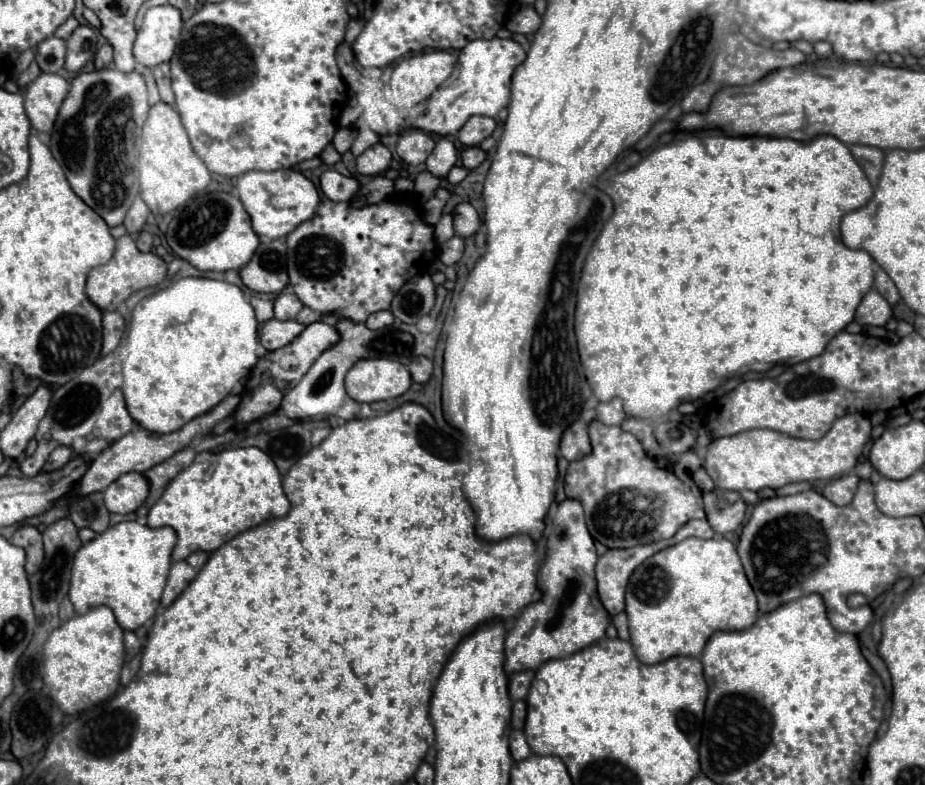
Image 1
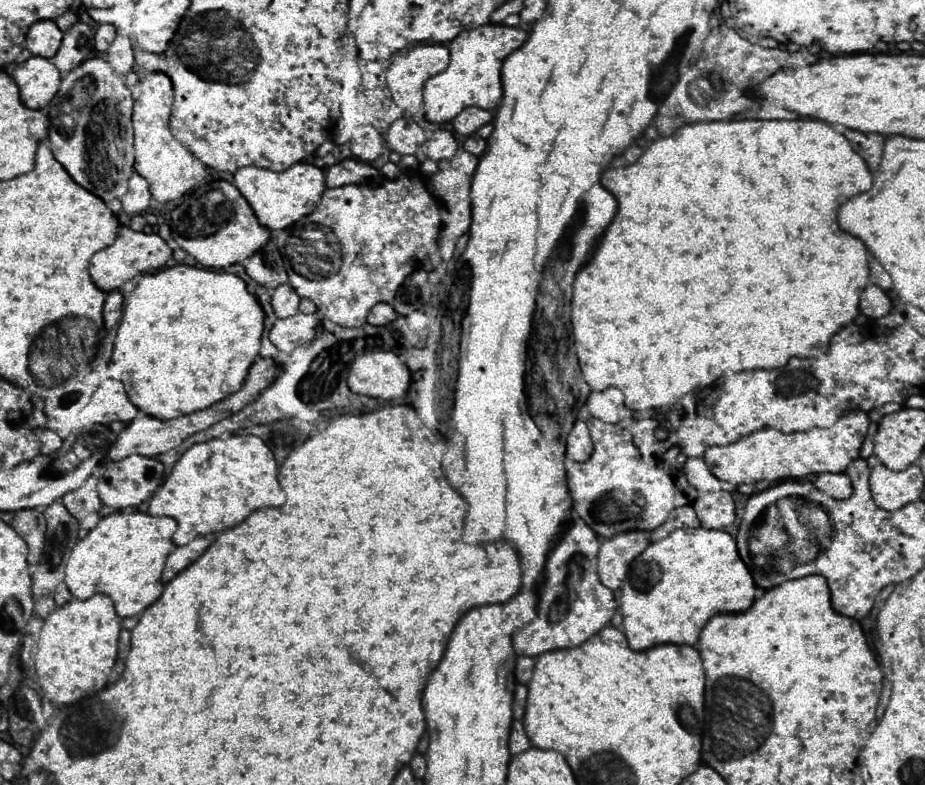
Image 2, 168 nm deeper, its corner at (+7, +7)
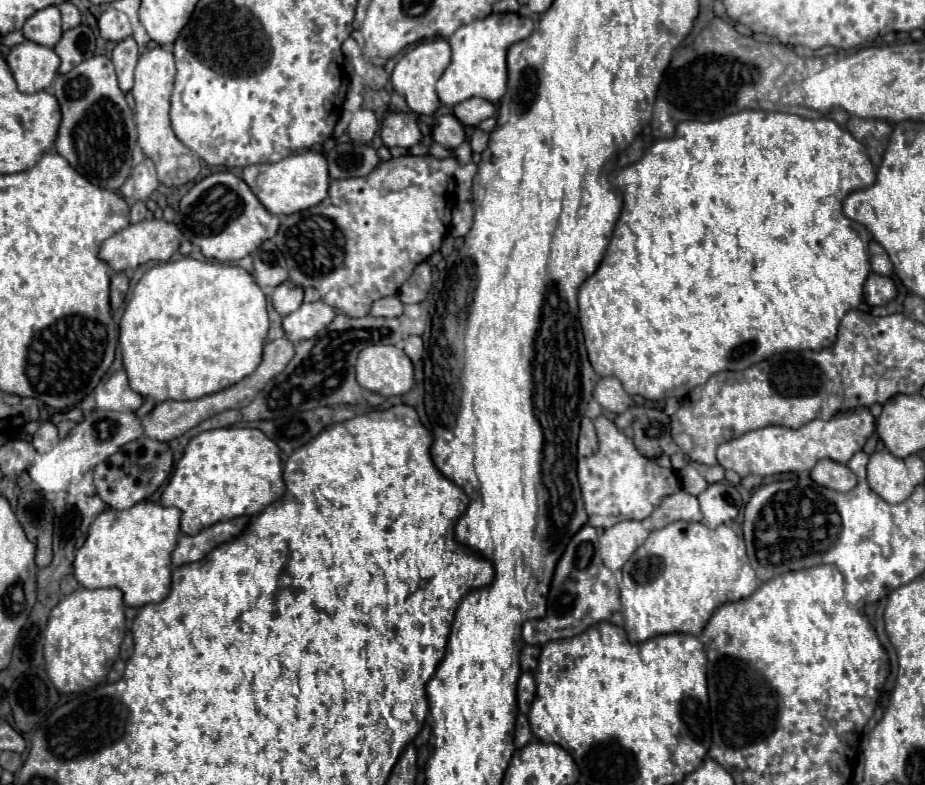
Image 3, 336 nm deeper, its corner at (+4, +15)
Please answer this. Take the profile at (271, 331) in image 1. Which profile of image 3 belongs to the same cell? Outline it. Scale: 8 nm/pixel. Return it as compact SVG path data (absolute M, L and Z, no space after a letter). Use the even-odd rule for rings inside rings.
M323 301L303 303L295 313L283 317L283 329L285 335L293 343L297 343L301 339L315 337L321 329L325 329L335 319L335 315L337 311Z

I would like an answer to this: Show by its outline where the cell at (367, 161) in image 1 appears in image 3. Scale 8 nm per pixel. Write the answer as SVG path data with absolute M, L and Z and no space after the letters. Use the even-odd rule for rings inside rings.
M359 109L349 125L349 135L353 141L361 141L361 143L371 143L375 131L377 131L377 117L373 111L369 109Z

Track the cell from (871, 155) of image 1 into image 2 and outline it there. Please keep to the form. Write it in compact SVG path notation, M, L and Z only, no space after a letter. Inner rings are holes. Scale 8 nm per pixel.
M846 131L844 133L846 139L850 141L852 149L862 155L862 159L866 161L866 167L870 173L878 171L880 159L882 159L882 147L884 147L884 139L880 135L864 135L858 131Z

